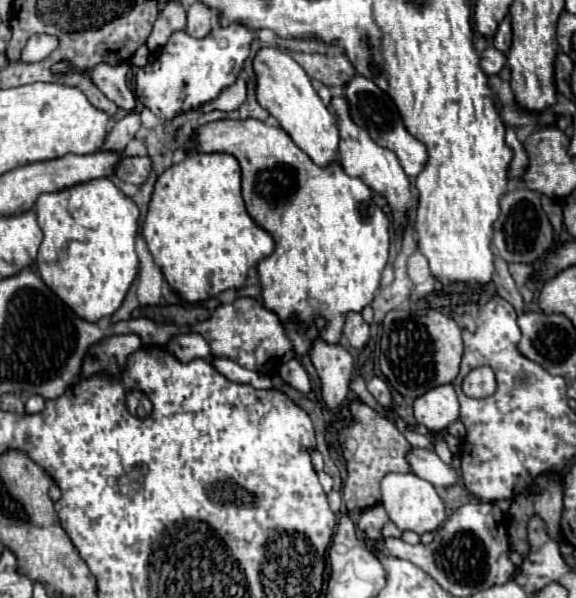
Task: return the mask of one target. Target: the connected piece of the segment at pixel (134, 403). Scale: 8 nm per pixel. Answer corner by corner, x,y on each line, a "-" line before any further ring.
132,391
132,393
128,393
126,405
128,405
128,411
130,411
134,417
140,417
142,413
148,415
150,409
152,409
150,401
146,399
146,395
144,395
142,391

